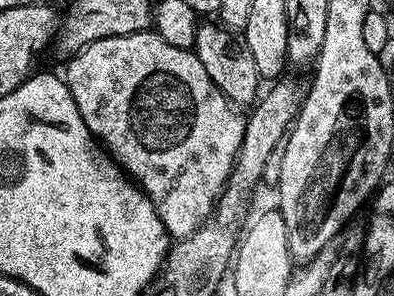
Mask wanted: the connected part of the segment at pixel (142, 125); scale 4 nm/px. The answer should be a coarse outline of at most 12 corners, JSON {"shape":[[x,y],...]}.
{"shape":[[155,32],[67,62],[169,239],[212,215],[245,115]]}

